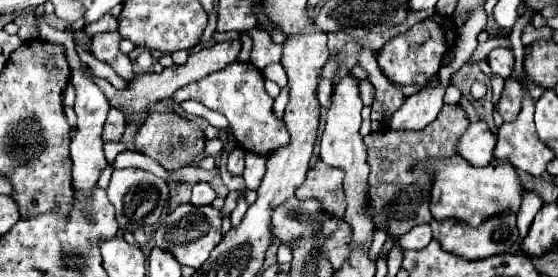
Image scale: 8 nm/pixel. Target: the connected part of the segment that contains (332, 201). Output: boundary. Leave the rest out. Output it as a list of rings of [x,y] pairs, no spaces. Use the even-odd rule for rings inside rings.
[[[317,162],[317,166],[307,172],[307,178],[299,186],[299,190],[295,190],[295,196],[299,196],[299,198],[319,198],[327,212],[343,218],[343,214],[345,214],[343,172],[339,168]]]

